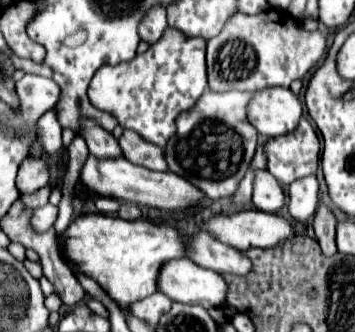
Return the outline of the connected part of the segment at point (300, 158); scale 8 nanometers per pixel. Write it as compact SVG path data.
M301 118L295 132L269 138L265 148L267 170L285 186L317 172L319 138L307 118Z

